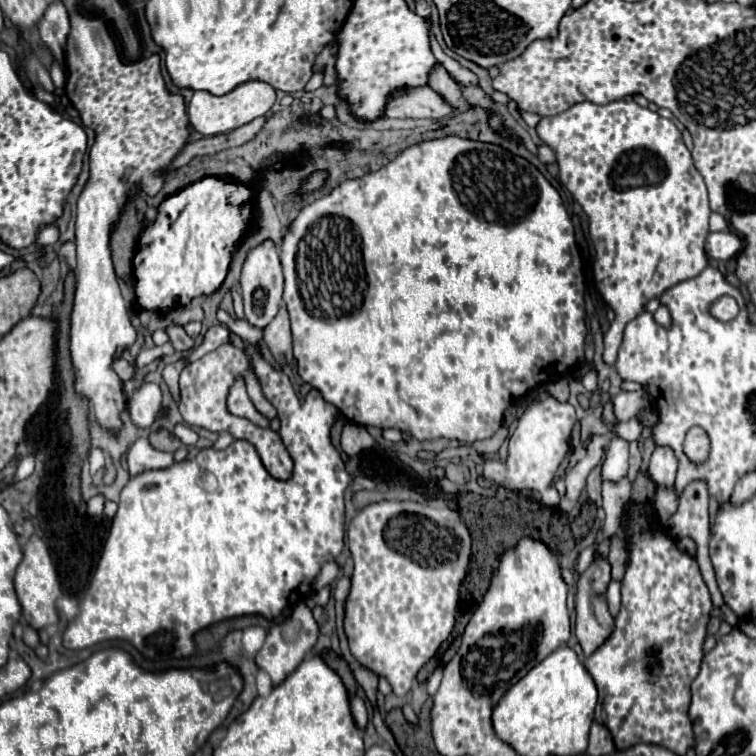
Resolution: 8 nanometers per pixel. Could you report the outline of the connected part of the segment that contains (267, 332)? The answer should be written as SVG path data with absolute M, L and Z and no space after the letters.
M286 305L280 307L278 315L264 329L264 343L272 353L272 357L292 357L292 333Z

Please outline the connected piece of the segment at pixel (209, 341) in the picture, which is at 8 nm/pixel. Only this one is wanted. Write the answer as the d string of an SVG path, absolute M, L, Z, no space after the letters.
M216 325L216 327L210 327L202 339L202 343L186 357L186 363L190 361L196 361L200 357L204 357L206 353L218 349L220 345L226 345L230 343L230 329L228 327L222 327L222 325Z

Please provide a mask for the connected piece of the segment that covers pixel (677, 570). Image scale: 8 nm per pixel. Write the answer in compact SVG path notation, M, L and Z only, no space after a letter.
M626 511L624 529L628 543L628 569L622 579L622 607L614 619L612 635L584 659L584 667L590 671L598 687L596 721L610 729L616 749L626 749L634 743L654 743L676 755L686 755L686 751L696 745L688 717L692 697L690 685L700 673L710 611L714 605L700 575L698 561L678 549L676 539L662 531L646 531L646 517L640 511Z

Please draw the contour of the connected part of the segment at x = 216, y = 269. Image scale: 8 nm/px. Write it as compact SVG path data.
M230 175L202 177L168 195L154 221L146 221L132 257L134 311L166 315L178 305L218 291L230 271L238 247L254 231L260 179L242 183Z

